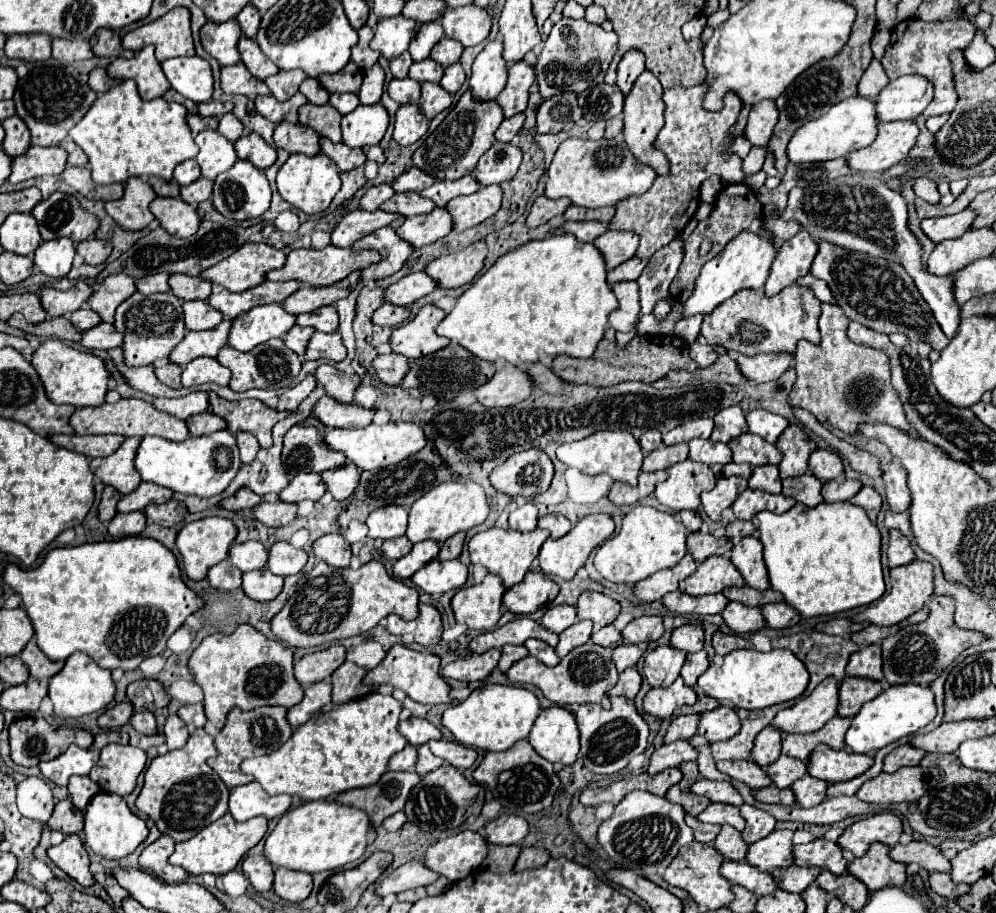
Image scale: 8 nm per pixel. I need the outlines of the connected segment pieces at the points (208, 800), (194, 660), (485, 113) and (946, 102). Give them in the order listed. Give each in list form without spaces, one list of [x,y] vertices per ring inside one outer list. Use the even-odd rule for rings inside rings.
[[[200,728],[190,734],[184,748],[170,750],[168,754],[154,758],[144,774],[144,788],[136,800],[136,808],[146,812],[156,822],[158,830],[174,838],[174,842],[196,836],[200,830],[228,812],[228,788],[206,764],[206,760],[216,754],[218,752],[212,736]]]
[[[240,624],[234,634],[212,634],[202,640],[202,644],[194,650],[190,656],[188,668],[194,672],[196,684],[204,690],[204,708],[206,718],[216,724],[216,728],[222,728],[226,724],[226,714],[230,708],[242,708],[252,710],[256,706],[284,706],[292,708],[298,704],[304,696],[304,688],[294,678],[294,654],[288,646],[282,642],[266,638],[262,632],[258,632],[250,624]]]
[[[466,92],[444,118],[444,122],[414,152],[412,164],[436,180],[458,180],[466,174],[472,174],[480,156],[496,142],[494,132],[502,120],[504,114],[494,100],[480,102],[474,100],[470,92]]]
[[[910,18],[900,22],[892,30],[892,40],[886,48],[886,54],[882,58],[882,68],[888,76],[888,80],[896,80],[898,76],[904,74],[920,74],[926,80],[932,82],[934,86],[934,104],[930,104],[923,115],[938,116],[944,112],[952,112],[956,106],[956,90],[952,86],[952,66],[948,60],[948,54],[956,48],[966,48],[972,42],[974,28],[968,20],[958,20],[958,22],[924,22],[918,18]]]

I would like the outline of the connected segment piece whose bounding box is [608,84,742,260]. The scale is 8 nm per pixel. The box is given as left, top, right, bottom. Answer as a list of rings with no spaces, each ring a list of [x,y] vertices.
[[[676,86],[664,90],[664,126],[658,132],[658,138],[654,142],[656,150],[662,150],[664,156],[670,162],[670,176],[657,176],[652,188],[642,196],[630,196],[628,200],[622,200],[616,204],[616,214],[610,220],[610,230],[628,230],[636,232],[640,236],[640,246],[636,250],[638,258],[650,258],[656,250],[670,244],[676,236],[682,234],[684,226],[692,220],[696,214],[696,208],[700,204],[698,192],[706,178],[720,176],[728,182],[742,182],[742,160],[738,156],[724,156],[724,148],[730,146],[728,142],[728,130],[734,126],[742,102],[738,96],[728,94],[724,100],[724,108],[720,112],[706,112],[702,108],[702,98],[706,94],[708,86]]]

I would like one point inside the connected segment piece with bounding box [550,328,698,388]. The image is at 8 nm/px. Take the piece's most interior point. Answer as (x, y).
(646, 358)

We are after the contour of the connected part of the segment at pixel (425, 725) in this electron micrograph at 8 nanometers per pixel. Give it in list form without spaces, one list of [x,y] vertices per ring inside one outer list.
[[[408,718],[408,720],[400,722],[398,730],[408,740],[408,744],[414,744],[414,746],[422,746],[428,740],[440,740],[442,738],[440,730],[424,718]]]

